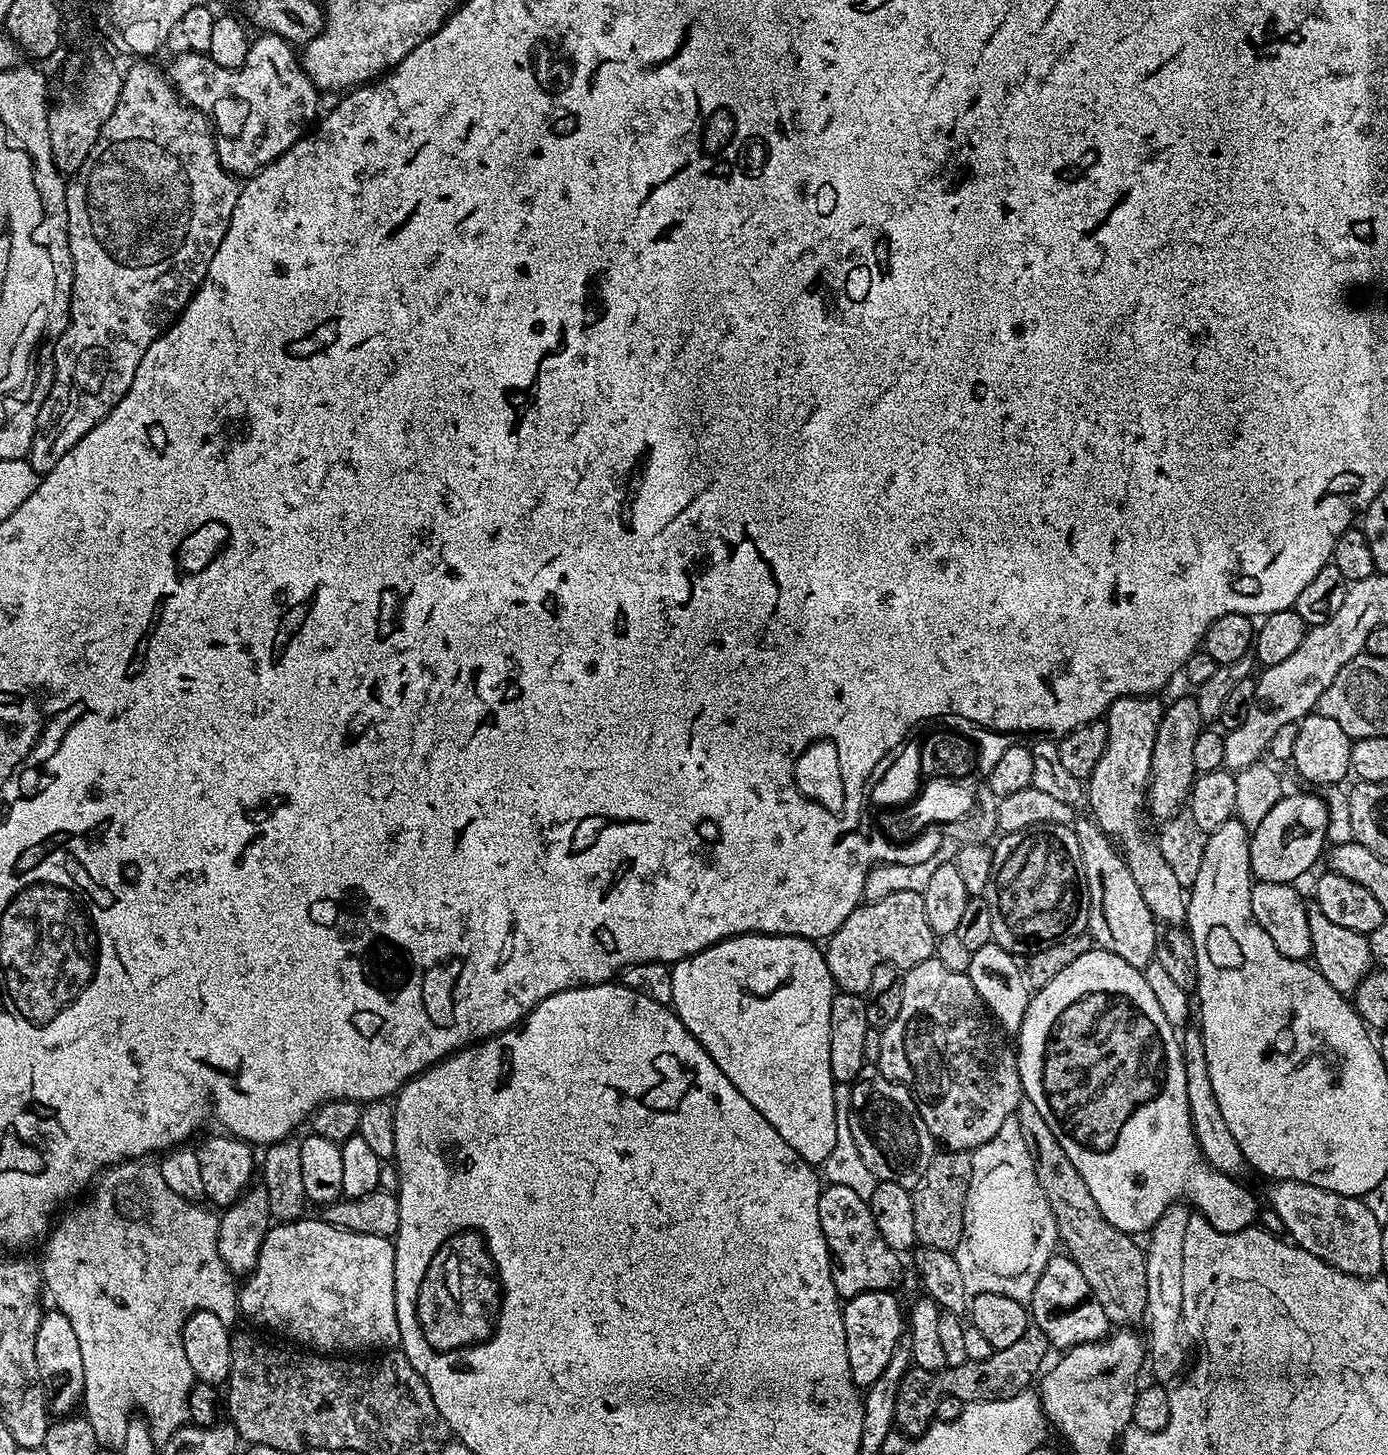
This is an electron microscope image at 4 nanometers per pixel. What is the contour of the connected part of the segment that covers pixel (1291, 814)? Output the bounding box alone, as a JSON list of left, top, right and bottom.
[1250,792,1328,884]

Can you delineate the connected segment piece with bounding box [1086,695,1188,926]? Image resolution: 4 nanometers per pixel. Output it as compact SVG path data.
M1155 695L1120 696L1109 706L1106 713L1108 725L1108 742L1098 766L1094 766L1091 776L1086 781L1086 804L1092 807L1091 815L1098 821L1100 828L1122 849L1125 862L1130 866L1130 874L1134 882L1138 882L1138 891L1146 906L1164 926L1180 926L1188 918L1188 892L1178 882L1177 876L1170 870L1166 858L1162 858L1157 837L1148 833L1146 817L1146 801L1148 800L1148 782L1152 778L1152 759L1154 758L1154 742L1164 717L1165 705L1156 701Z

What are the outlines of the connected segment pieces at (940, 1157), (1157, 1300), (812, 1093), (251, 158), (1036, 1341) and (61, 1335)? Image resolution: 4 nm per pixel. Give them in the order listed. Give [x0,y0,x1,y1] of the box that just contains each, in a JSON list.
[[911,1151,972,1253],[1146,1203,1189,1386],[670,932,838,1166],[166,34,321,178],[900,1326,1050,1434],[34,1310,84,1418]]

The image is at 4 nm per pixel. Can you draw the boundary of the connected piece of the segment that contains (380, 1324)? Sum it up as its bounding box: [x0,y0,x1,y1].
[239,1218,400,1354]

